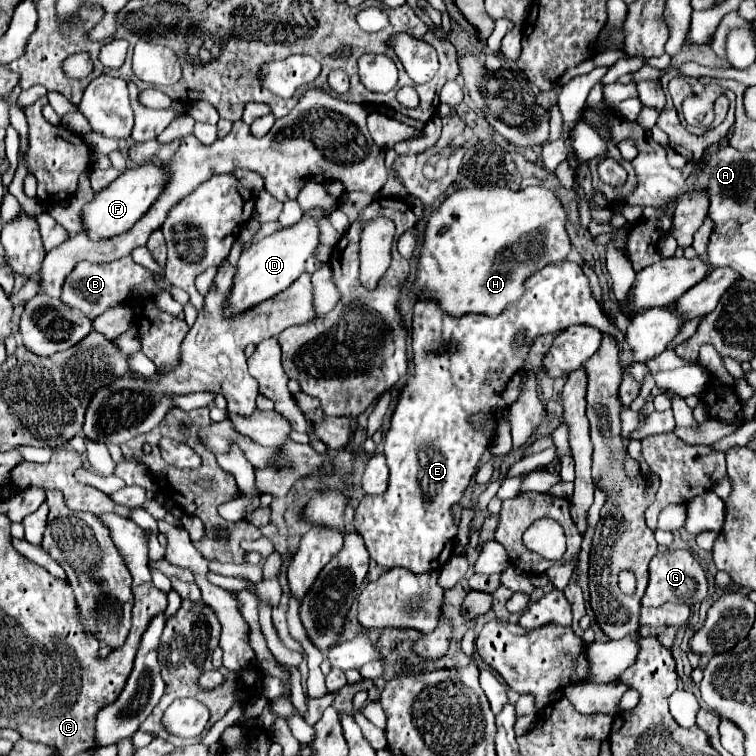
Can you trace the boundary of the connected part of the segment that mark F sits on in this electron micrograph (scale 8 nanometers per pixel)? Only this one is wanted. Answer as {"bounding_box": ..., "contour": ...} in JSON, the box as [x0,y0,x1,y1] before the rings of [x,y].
{"bounding_box":[84,163,168,239],"contour":[[[144,163],[140,167],[126,169],[104,191],[100,191],[92,203],[84,207],[86,233],[92,239],[106,239],[106,237],[114,237],[128,231],[138,219],[146,215],[150,205],[158,201],[158,197],[162,195],[162,189],[166,187],[166,181],[168,181],[168,171],[156,163]]]}

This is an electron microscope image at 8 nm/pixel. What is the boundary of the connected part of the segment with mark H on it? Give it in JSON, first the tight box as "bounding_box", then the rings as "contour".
{"bounding_box":[414,185,570,315],"contour":[[[532,185],[512,191],[508,187],[480,187],[480,189],[460,189],[454,191],[438,211],[432,213],[424,243],[420,249],[418,259],[418,275],[414,295],[420,297],[434,297],[440,307],[450,315],[464,315],[464,313],[486,313],[496,315],[508,303],[516,301],[524,289],[522,283],[534,271],[542,269],[548,263],[564,261],[570,253],[570,237],[566,231],[568,221],[568,207],[560,197],[556,197],[550,189]]]}

